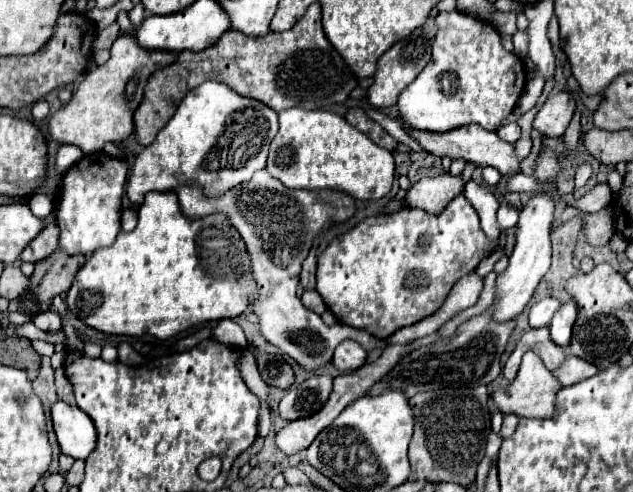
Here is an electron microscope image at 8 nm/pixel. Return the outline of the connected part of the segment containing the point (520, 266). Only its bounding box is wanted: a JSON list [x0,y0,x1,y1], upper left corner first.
[494,193,554,321]

